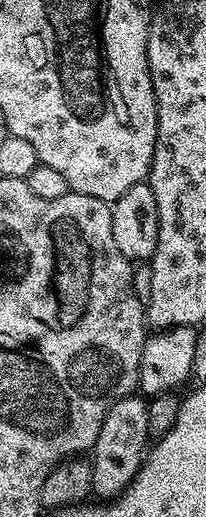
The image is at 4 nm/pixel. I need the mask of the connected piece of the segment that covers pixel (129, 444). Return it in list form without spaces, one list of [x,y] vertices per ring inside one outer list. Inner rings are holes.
[[[128,395],[115,403],[106,413],[91,450],[91,474],[93,475],[91,489],[96,498],[108,501],[120,495],[127,489],[128,483],[136,477],[151,437],[148,431],[147,406],[148,402],[142,396]]]

